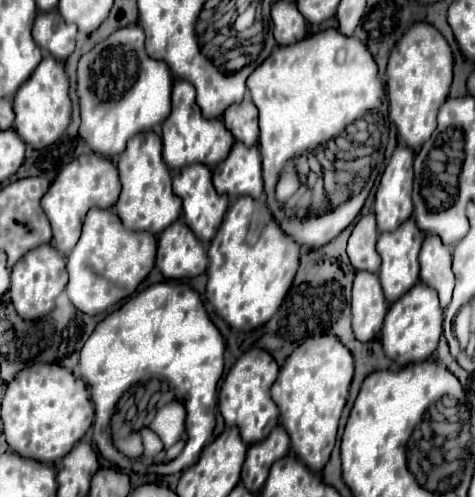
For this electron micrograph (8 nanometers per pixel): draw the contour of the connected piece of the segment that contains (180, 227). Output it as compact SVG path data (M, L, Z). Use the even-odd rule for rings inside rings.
M182 219L172 223L158 239L156 267L166 279L198 277L208 269L204 245L194 237Z

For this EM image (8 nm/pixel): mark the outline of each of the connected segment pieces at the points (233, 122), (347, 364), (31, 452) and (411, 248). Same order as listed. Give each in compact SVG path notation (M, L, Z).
M246 97L242 103L234 103L226 109L222 117L226 129L234 135L236 141L244 143L246 147L254 147L258 141L258 109Z
M322 335L306 339L306 343L286 359L272 385L272 401L280 409L280 423L292 439L292 451L314 473L320 473L332 455L338 421L348 399L352 377L354 359L350 351L340 339L334 339L334 335Z
M36 363L20 371L12 383L8 383L4 399L2 399L2 423L4 423L4 437L10 449L26 459L34 459L38 463L56 463L64 455L72 451L72 447L86 435L94 421L94 405L88 397L86 385L78 381L66 367Z
M410 217L406 223L402 223L402 227L398 227L398 231L394 231L394 235L382 235L378 237L378 253L382 257L382 269L380 269L380 281L382 281L382 289L384 295L390 303L398 301L404 293L408 293L416 283L418 283L418 273L420 273L420 265L418 265L418 253L424 241L424 233L418 229L414 217Z

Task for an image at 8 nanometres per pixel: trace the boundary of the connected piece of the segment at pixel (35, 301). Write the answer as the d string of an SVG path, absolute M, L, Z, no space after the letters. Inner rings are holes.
M42 245L28 251L12 269L12 283L10 283L10 299L16 313L26 319L42 319L54 309L56 297L64 291L68 283L66 275L66 257L58 253L52 245Z

